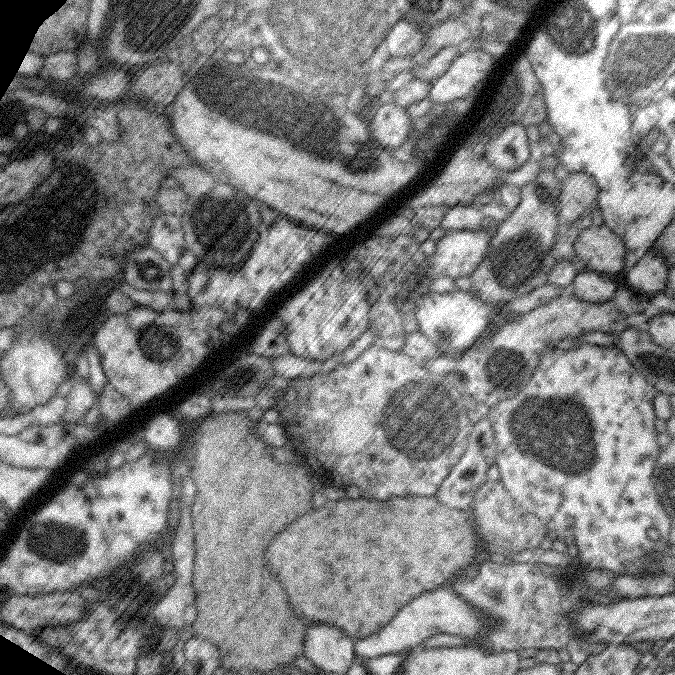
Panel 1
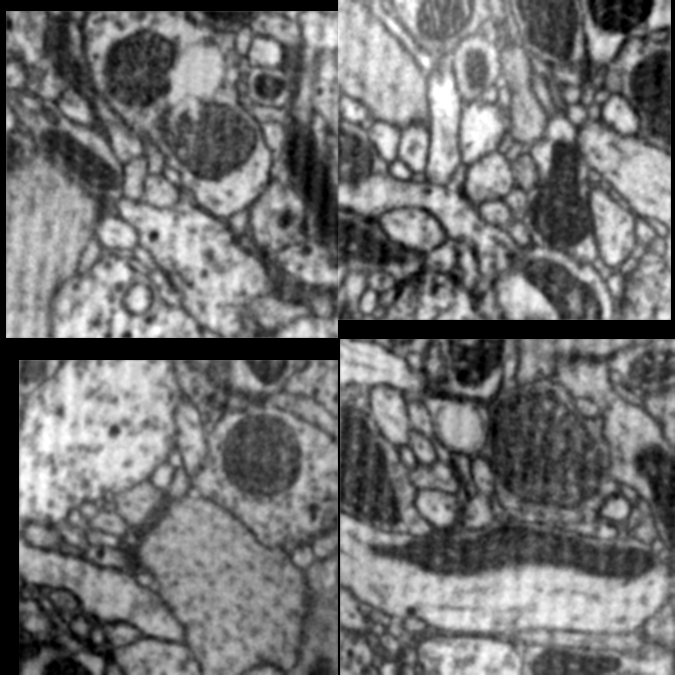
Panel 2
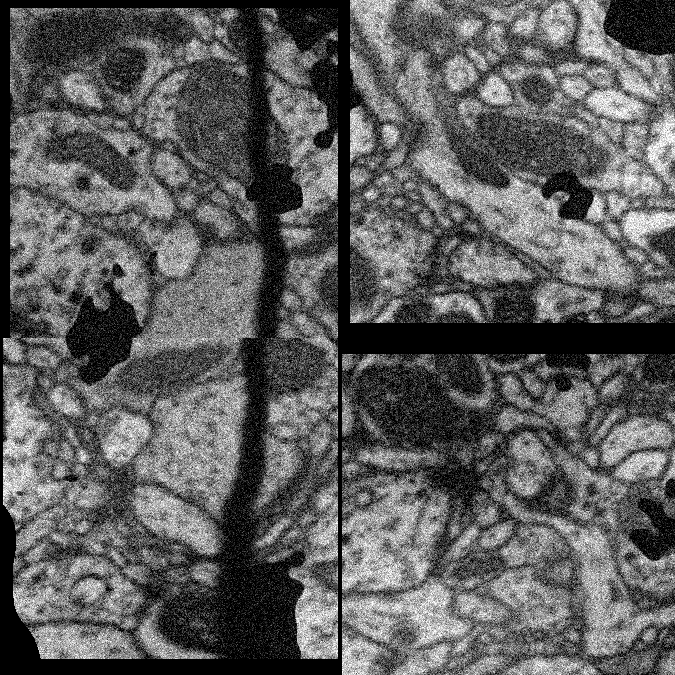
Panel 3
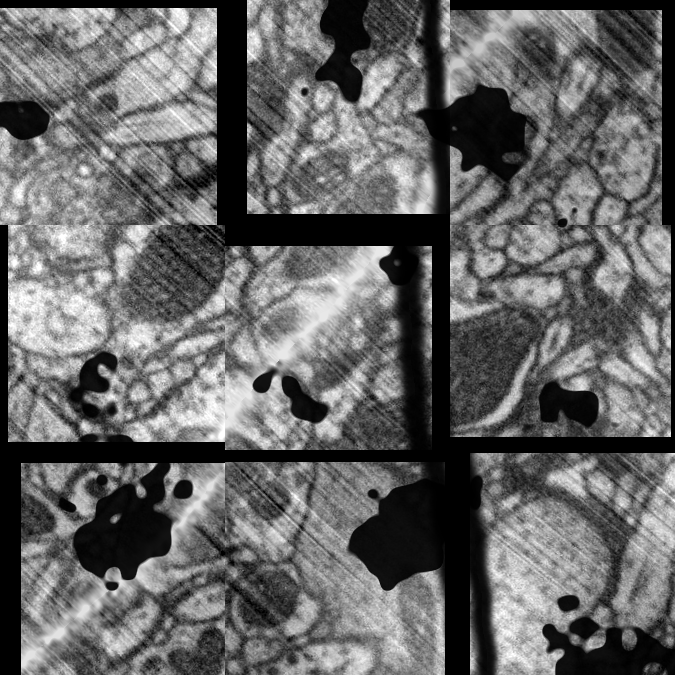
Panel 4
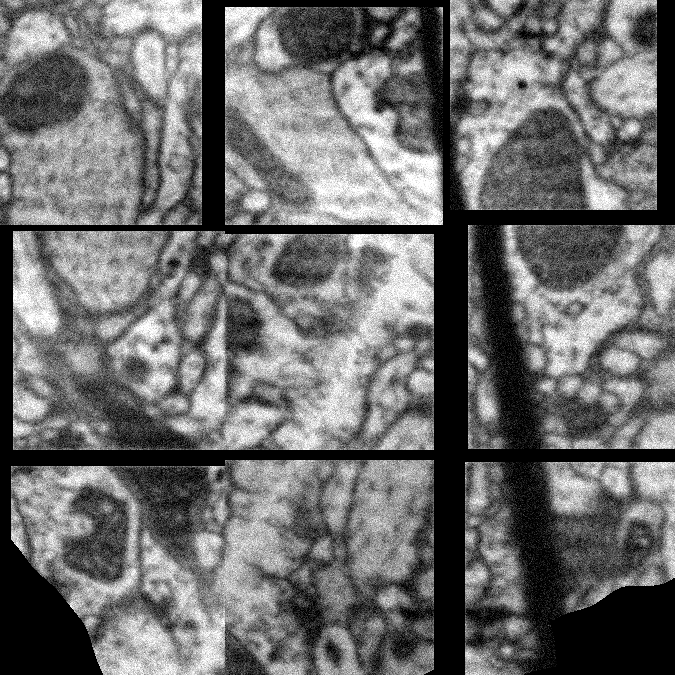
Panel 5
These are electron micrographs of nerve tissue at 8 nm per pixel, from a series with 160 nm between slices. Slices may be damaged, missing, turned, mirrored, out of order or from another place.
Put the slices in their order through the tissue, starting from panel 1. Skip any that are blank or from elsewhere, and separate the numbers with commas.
1, 2, 3, 4, 5

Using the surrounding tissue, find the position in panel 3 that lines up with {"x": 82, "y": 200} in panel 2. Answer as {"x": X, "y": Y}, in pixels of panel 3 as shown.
{"x": 206, "y": 256}

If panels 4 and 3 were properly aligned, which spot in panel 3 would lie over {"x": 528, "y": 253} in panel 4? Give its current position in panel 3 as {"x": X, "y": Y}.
{"x": 554, "y": 411}

